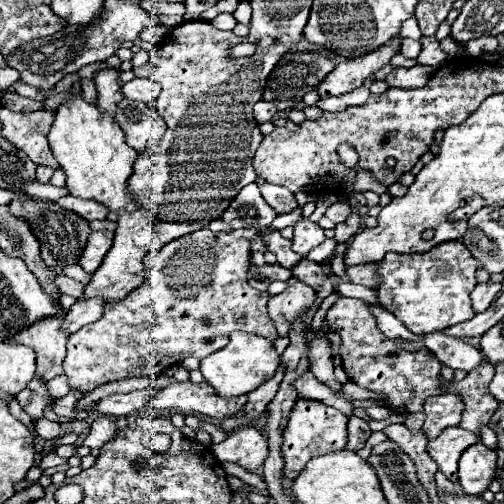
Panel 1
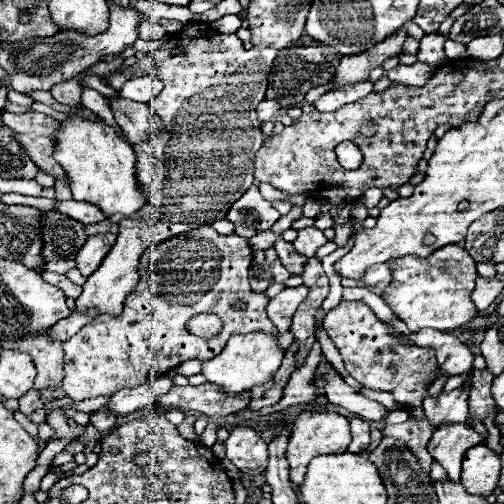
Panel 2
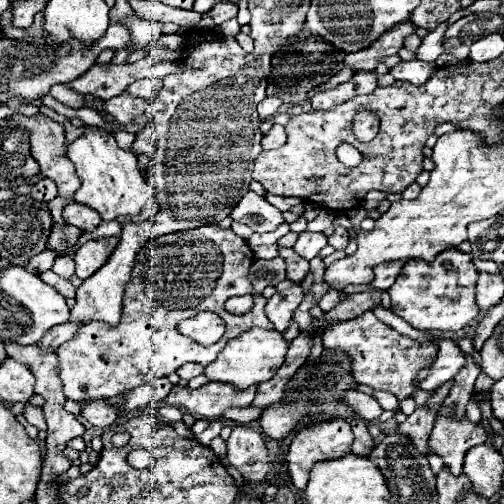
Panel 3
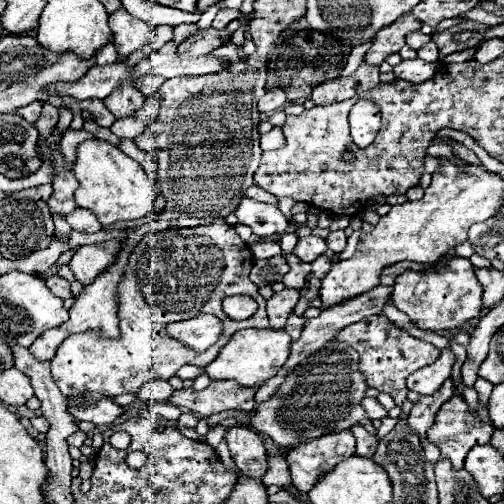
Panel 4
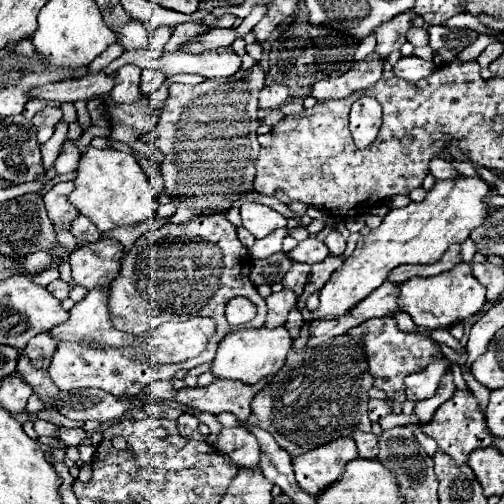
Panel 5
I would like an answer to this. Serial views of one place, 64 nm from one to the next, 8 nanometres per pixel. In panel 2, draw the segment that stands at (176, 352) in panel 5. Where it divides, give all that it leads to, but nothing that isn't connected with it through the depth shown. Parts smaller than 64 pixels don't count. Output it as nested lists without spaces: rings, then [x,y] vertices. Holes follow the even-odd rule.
[[[198,314],[188,322],[188,330],[200,336],[214,336],[222,328],[222,322],[214,314]]]

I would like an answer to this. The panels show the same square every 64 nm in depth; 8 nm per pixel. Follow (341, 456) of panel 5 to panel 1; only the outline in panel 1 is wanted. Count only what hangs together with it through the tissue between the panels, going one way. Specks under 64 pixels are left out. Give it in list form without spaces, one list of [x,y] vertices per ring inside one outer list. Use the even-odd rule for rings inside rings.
[[[298,398],[294,408],[290,410],[286,428],[282,430],[284,476],[294,480],[312,456],[330,454],[330,452],[342,450],[346,446],[346,422],[348,422],[348,418],[340,410],[336,410],[332,406],[326,406],[320,400]]]

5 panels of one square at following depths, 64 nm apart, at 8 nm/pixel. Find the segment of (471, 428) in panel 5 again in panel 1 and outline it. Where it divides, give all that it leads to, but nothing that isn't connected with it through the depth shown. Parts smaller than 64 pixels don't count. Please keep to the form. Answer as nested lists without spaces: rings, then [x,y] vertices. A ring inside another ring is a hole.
[[[460,426],[456,428],[446,428],[436,440],[428,442],[428,454],[432,456],[432,460],[438,464],[438,468],[444,472],[444,476],[448,480],[452,480],[454,484],[458,484],[458,458],[460,454],[476,444],[480,438]]]

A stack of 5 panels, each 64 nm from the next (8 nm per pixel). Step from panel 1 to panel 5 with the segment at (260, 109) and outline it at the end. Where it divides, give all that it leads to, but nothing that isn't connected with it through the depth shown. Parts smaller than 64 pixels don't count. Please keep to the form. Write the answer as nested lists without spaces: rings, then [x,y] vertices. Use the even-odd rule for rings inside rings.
[[[268,84],[260,92],[260,108],[276,110],[288,100],[288,88],[282,84]]]

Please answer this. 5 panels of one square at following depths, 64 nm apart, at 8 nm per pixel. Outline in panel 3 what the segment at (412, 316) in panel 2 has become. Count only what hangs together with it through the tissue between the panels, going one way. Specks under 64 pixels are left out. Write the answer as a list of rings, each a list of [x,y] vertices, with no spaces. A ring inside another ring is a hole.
[[[448,248],[436,256],[432,262],[408,260],[400,270],[396,282],[388,288],[392,310],[404,318],[412,328],[420,330],[438,330],[438,332],[456,332],[470,324],[478,316],[476,296],[478,270],[472,262],[472,256]]]

